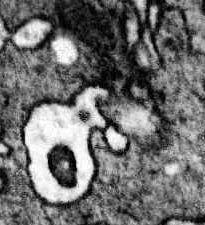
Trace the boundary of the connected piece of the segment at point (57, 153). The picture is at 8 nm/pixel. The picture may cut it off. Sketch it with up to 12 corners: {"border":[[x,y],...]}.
{"border":[[101,83],[73,103],[43,101],[23,127],[27,173],[49,205],[81,201],[95,179],[91,129]]}

